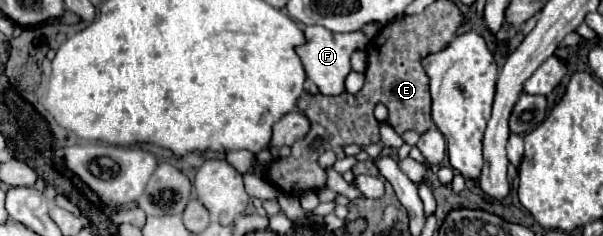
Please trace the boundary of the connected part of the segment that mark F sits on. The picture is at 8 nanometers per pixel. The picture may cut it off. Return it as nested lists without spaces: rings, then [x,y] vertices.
[[[304,26],[302,28],[306,42],[296,46],[296,54],[304,64],[306,76],[310,82],[314,82],[318,86],[318,90],[322,94],[328,96],[336,96],[344,90],[344,78],[350,72],[350,56],[354,50],[362,50],[368,46],[368,38],[358,30],[352,34],[336,34],[326,30],[324,26]]]

